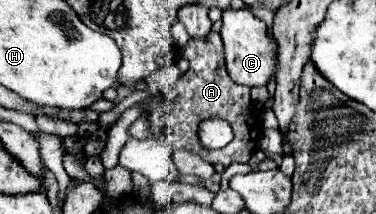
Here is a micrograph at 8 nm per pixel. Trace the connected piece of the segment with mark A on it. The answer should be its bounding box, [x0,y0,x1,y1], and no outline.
[149,32,261,166]

